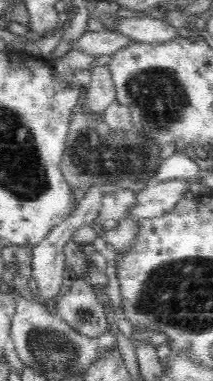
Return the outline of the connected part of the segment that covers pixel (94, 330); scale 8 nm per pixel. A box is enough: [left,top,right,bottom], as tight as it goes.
[56,278,107,337]

